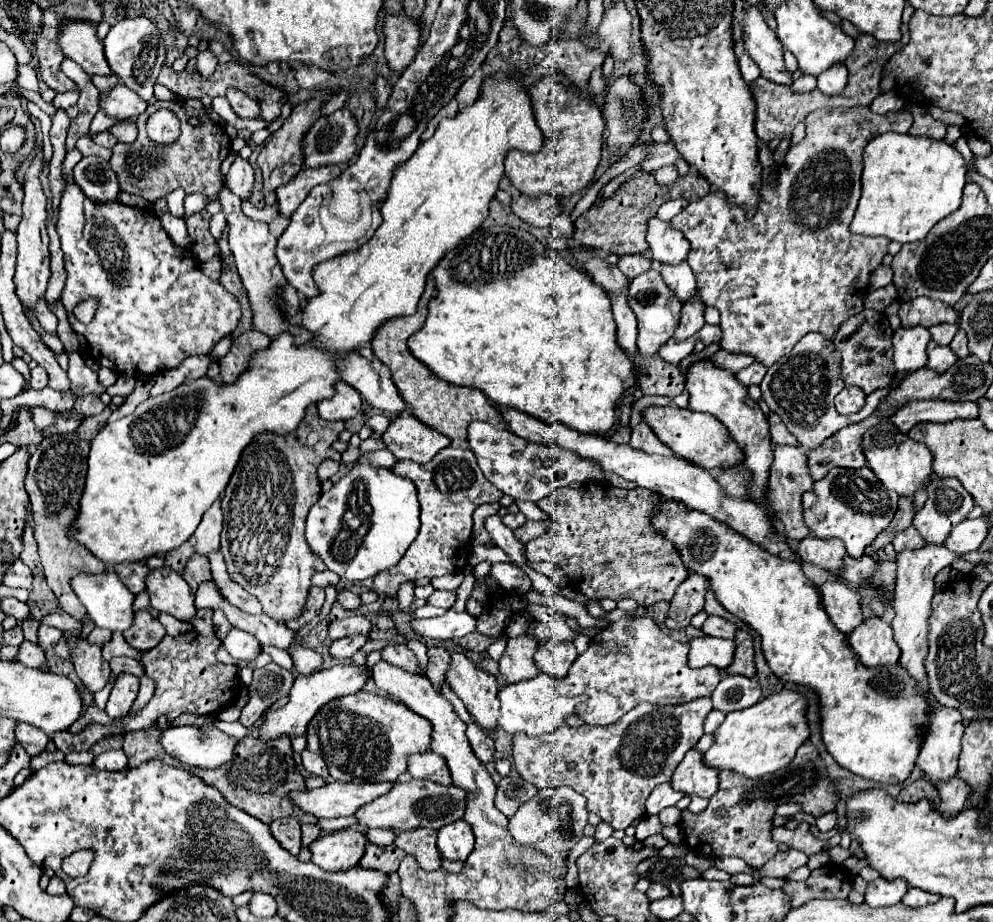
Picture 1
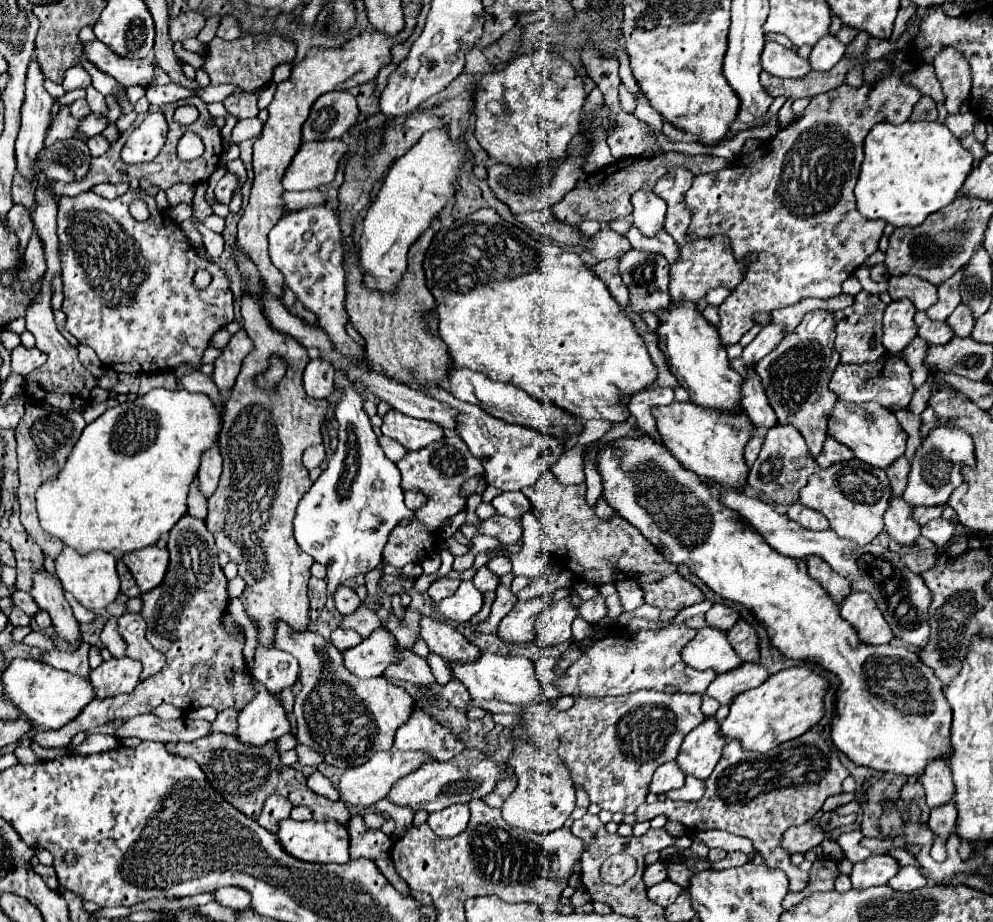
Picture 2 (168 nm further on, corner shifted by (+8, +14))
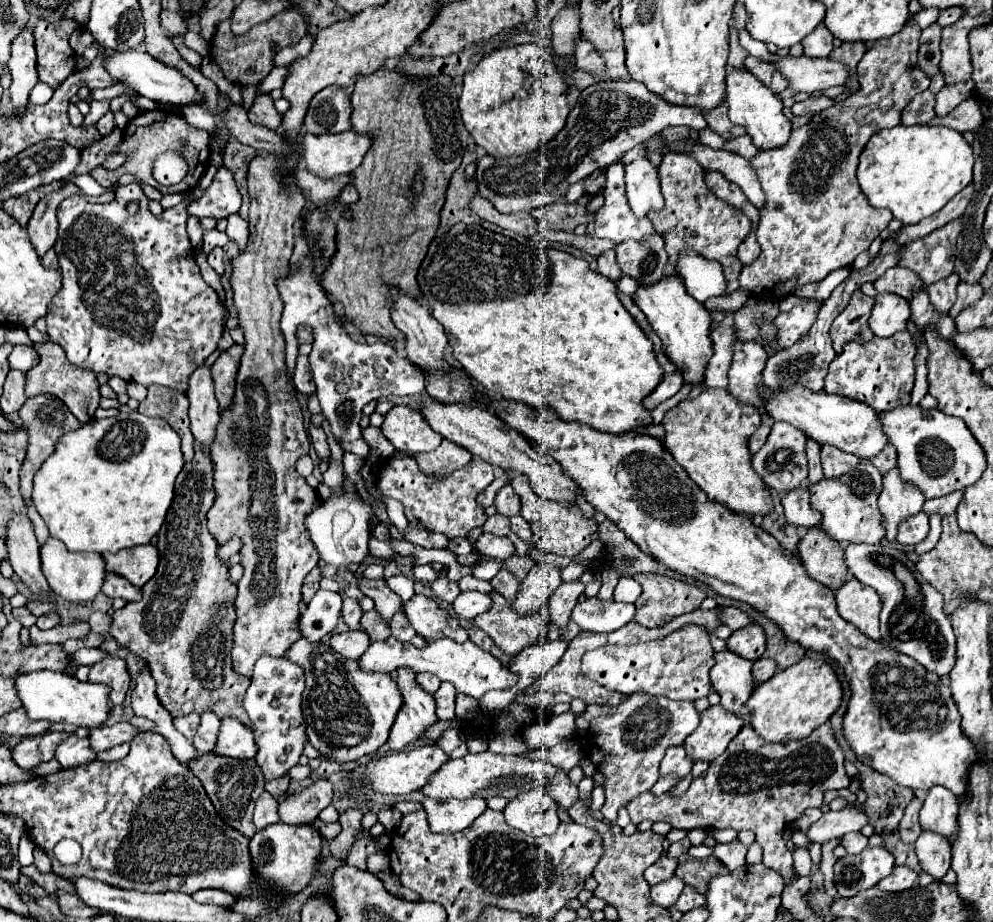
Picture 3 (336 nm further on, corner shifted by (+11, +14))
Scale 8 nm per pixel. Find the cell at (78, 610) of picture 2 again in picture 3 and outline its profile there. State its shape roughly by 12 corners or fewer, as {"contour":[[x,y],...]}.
{"contour":[[94,612],[88,620],[98,634],[108,634],[112,616]]}

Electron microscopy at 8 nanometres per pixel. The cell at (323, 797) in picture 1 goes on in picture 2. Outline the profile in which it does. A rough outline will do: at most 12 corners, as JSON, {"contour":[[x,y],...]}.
{"contour":[[387,750],[349,768],[341,800],[369,808],[427,762],[423,752]]}

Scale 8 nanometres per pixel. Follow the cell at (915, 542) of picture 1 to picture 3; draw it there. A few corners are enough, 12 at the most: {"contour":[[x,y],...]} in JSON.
{"contour":[[964,490],[926,500],[928,516],[954,514]]}

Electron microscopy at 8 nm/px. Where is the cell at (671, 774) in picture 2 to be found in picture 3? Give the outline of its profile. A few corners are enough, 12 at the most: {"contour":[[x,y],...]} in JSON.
{"contour":[[684,746],[666,750],[662,774],[676,772],[684,778],[694,760],[688,758]]}

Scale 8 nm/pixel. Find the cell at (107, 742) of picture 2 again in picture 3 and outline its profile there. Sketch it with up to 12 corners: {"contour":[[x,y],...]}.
{"contour":[[70,734],[58,744],[54,758],[62,768],[92,762],[86,738]]}

